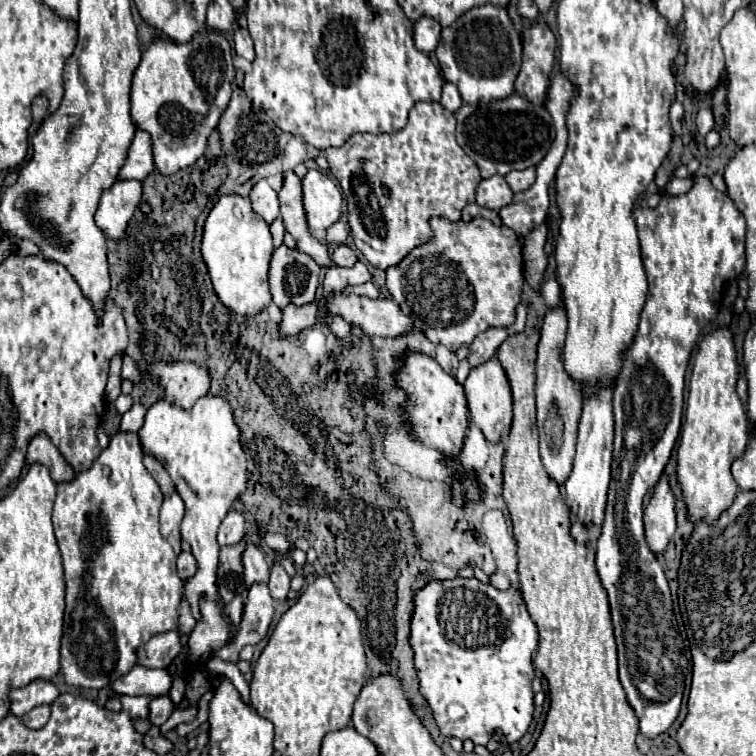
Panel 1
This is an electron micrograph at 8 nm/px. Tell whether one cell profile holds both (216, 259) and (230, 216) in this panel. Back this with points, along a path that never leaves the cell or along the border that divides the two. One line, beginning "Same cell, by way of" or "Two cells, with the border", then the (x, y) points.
Same cell, by way of (218, 254)

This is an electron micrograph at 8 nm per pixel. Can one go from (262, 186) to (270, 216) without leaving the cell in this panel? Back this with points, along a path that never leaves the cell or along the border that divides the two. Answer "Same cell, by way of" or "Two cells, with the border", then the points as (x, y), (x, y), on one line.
Same cell, by way of (273, 208)

